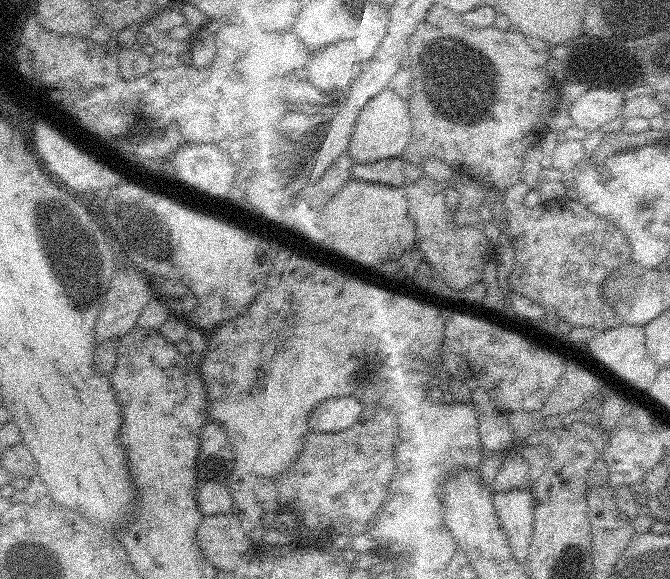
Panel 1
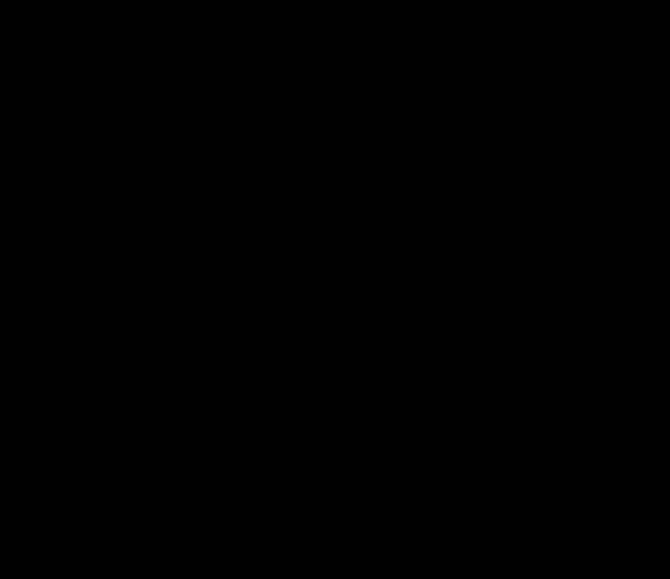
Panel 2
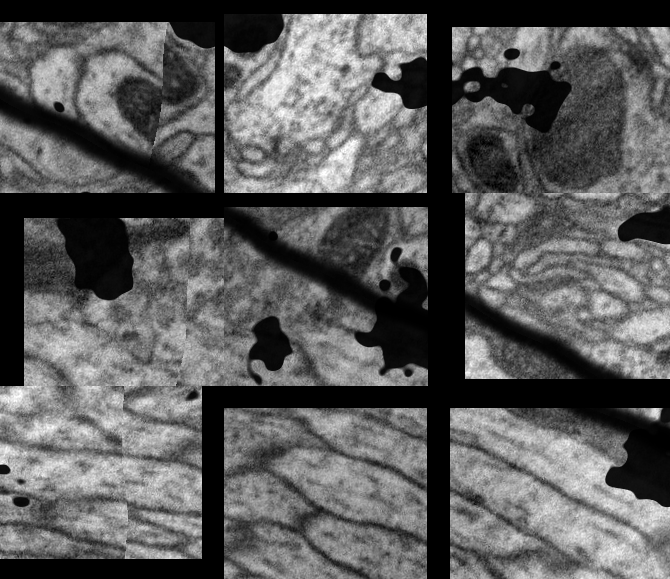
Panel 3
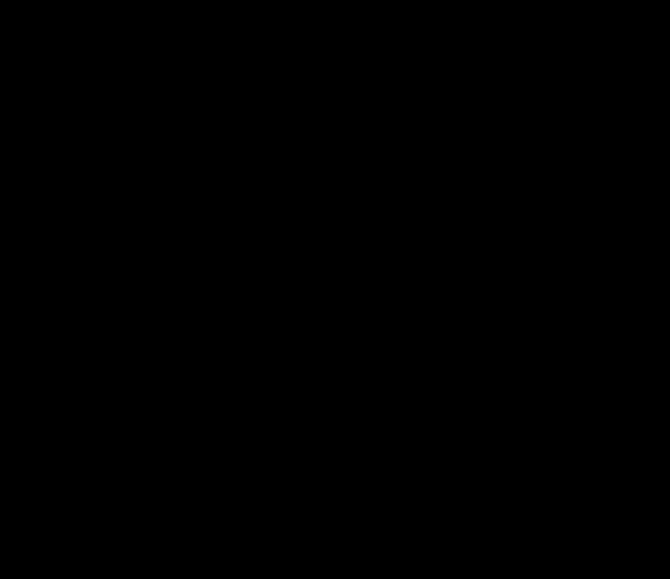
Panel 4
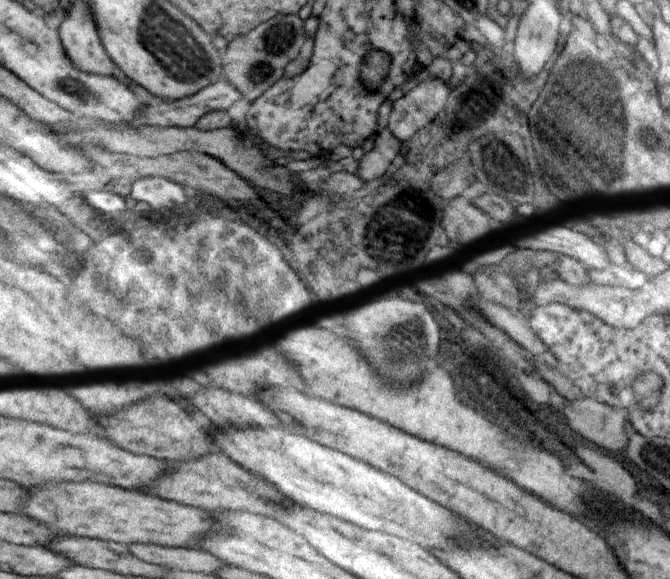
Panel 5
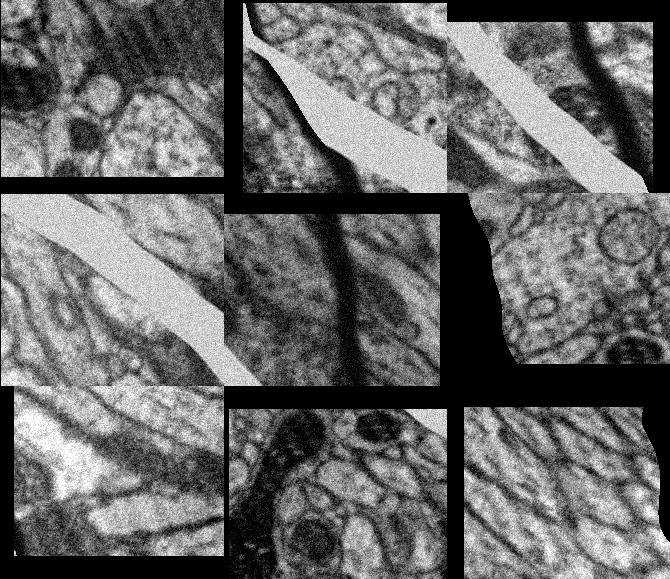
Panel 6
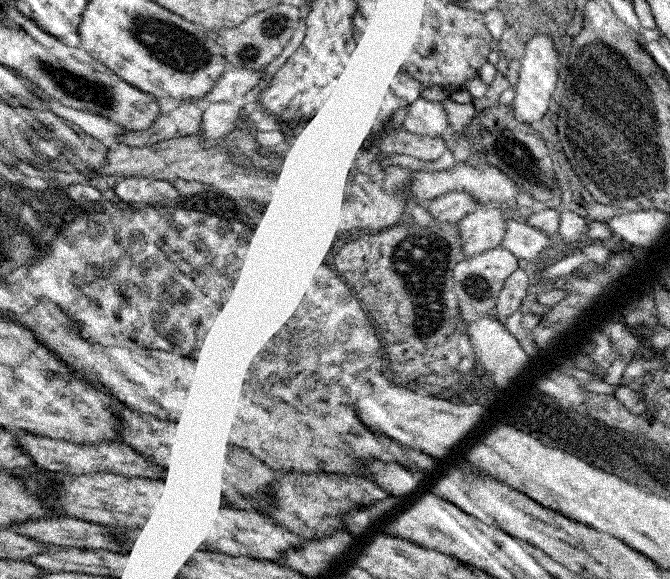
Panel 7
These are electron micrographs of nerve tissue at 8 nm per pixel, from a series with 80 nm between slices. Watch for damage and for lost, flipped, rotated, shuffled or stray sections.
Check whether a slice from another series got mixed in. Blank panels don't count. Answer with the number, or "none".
1

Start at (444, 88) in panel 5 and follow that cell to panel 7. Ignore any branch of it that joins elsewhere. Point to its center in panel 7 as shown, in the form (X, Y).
(423, 118)

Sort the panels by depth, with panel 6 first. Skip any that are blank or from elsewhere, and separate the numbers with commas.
6, 5, 3, 7

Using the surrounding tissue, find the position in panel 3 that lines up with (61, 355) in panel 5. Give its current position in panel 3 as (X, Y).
(83, 364)

